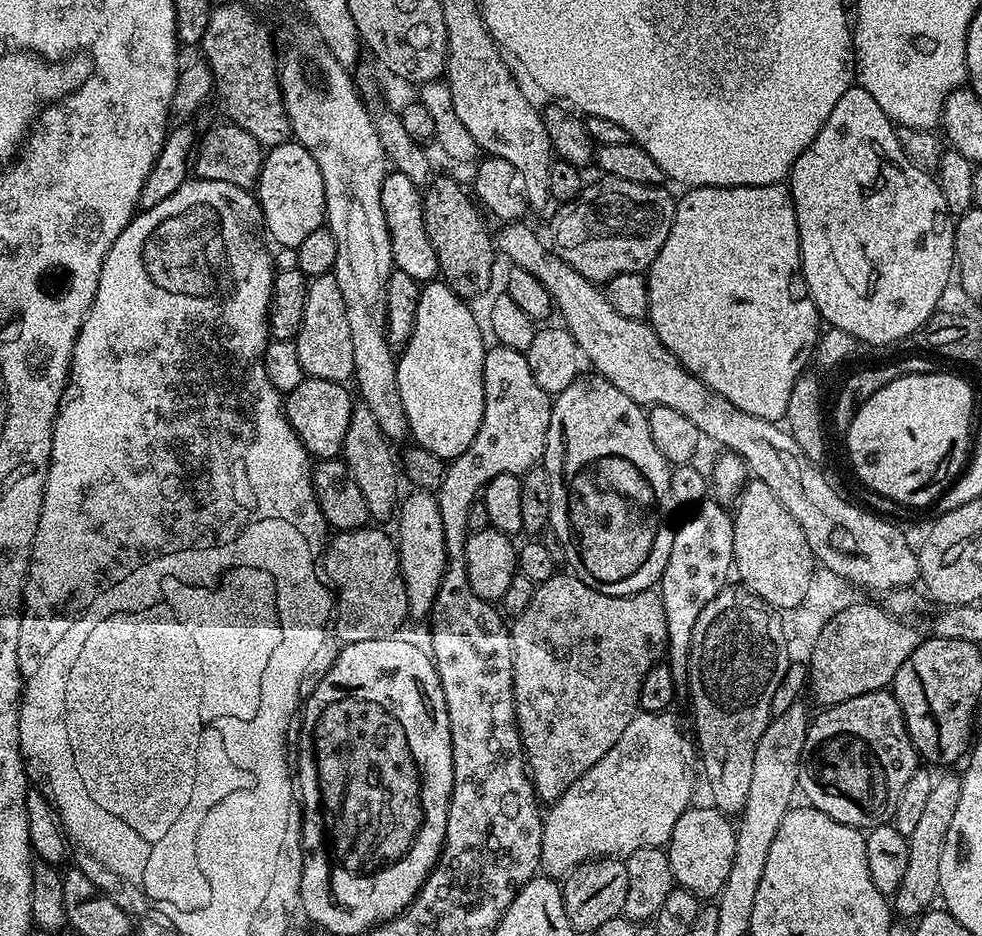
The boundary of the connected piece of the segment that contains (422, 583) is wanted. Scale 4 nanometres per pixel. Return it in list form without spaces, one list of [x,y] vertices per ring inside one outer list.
[[[419,490],[409,491],[409,496],[403,497],[398,508],[400,518],[400,536],[398,547],[400,549],[400,569],[406,582],[408,595],[408,615],[414,621],[429,615],[432,603],[438,594],[438,586],[448,565],[448,555],[442,534],[442,514],[438,510],[435,495]]]

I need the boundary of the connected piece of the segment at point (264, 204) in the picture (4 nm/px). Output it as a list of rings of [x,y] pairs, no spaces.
[[[289,142],[267,149],[264,154],[264,165],[260,171],[260,179],[254,185],[254,195],[260,206],[263,227],[268,227],[272,240],[288,250],[295,250],[306,237],[314,234],[314,230],[325,227],[326,190],[322,186],[322,170],[318,170],[318,162],[301,144]]]

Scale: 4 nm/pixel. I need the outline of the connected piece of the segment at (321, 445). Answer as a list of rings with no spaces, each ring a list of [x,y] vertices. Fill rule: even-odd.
[[[307,377],[294,390],[284,397],[284,413],[290,426],[298,434],[309,457],[317,461],[335,460],[343,450],[343,439],[350,425],[354,407],[354,396],[347,392],[345,385],[338,380],[323,380],[322,378]]]

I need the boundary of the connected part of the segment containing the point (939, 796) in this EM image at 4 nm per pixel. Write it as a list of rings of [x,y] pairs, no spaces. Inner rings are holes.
[[[937,775],[933,779],[920,821],[915,826],[914,834],[908,836],[910,859],[906,866],[906,874],[902,878],[902,886],[894,897],[894,908],[899,915],[901,912],[904,916],[912,916],[911,918],[919,917],[931,905],[928,903],[934,898],[937,899],[940,890],[938,866],[942,863],[942,846],[946,842],[950,822],[954,822],[954,810],[958,810],[958,798],[962,798],[959,775]]]

